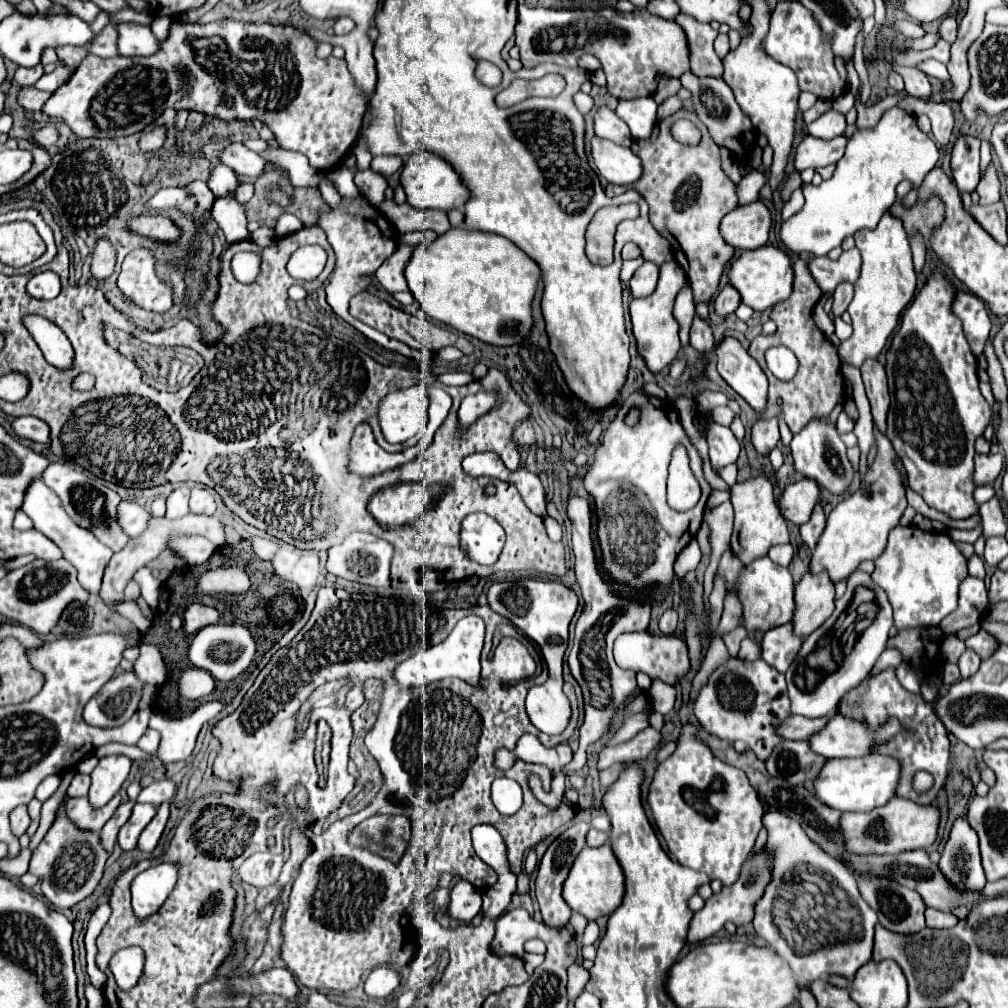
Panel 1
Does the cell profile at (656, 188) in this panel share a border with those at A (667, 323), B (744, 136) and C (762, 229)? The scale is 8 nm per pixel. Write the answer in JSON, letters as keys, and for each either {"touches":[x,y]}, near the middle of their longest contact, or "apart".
{"A":{"touches":[683,269]},"B":{"touches":[706,127]},"C":{"touches":[720,231]}}

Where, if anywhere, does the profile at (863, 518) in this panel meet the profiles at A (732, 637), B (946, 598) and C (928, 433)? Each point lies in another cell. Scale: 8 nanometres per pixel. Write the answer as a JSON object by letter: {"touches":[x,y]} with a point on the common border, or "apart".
{"A":"apart","B":{"touches":[886,541]},"C":{"touches":[892,446]}}

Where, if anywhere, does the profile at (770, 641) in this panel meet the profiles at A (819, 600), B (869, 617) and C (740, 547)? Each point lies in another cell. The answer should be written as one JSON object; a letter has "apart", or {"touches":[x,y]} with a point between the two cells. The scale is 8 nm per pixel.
{"A":{"touches":[793,631]},"B":{"touches":[795,656]},"C":"apart"}

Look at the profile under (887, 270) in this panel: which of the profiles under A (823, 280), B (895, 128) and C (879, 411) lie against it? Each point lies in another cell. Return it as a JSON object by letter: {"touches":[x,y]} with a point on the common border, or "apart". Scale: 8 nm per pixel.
{"A":{"touches":[861,262]},"B":{"touches":[871,228]},"C":{"touches":[867,359]}}

